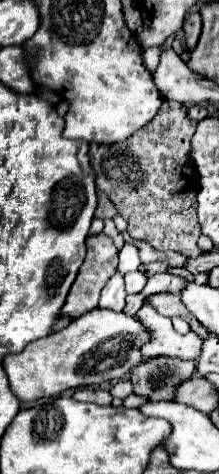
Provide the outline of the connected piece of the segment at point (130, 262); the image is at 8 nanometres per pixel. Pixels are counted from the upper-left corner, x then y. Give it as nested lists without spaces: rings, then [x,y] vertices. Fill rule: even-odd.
[[[125,243],[122,250],[118,254],[119,264],[117,270],[125,275],[132,270],[138,270],[141,261],[139,258],[138,249],[131,244]]]

